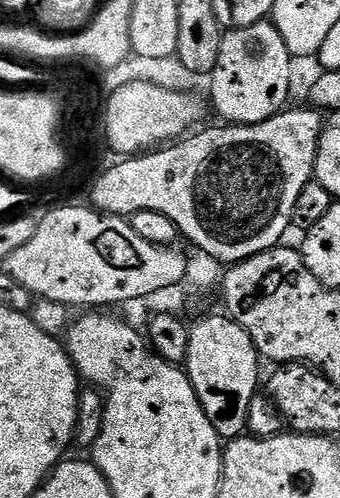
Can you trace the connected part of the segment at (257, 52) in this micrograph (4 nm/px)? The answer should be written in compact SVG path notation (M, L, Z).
M266 21L247 25L247 29L226 30L219 45L219 61L211 76L209 91L213 94L213 107L229 125L250 127L267 121L286 110L289 90L293 87L295 60L289 54L279 29Z

